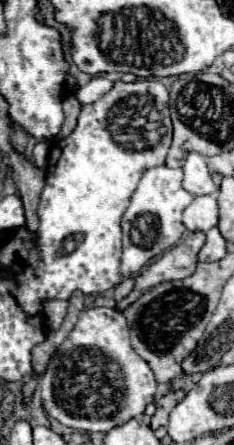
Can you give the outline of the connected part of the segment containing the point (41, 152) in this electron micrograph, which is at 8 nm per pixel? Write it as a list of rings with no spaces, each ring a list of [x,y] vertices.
[[[45,140],[37,143],[33,149],[34,163],[38,168],[45,169],[47,167],[47,160],[49,157],[49,148],[51,142]]]

